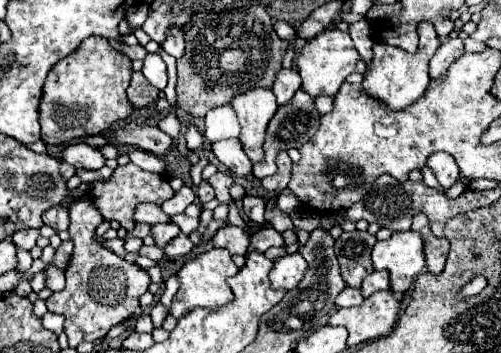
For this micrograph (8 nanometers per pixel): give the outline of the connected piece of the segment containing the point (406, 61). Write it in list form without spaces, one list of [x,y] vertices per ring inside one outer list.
[[[432,22],[418,24],[418,36],[420,36],[420,44],[414,54],[402,52],[400,48],[394,48],[394,46],[386,46],[382,42],[376,42],[372,46],[372,60],[364,74],[362,86],[370,96],[378,96],[378,100],[382,100],[386,106],[390,106],[390,110],[402,110],[402,108],[410,106],[410,102],[414,102],[414,100],[418,100],[418,96],[422,96],[422,92],[426,90],[426,84],[430,82],[428,62],[434,56],[436,48],[440,46],[440,40],[438,40],[438,34],[436,34]]]

